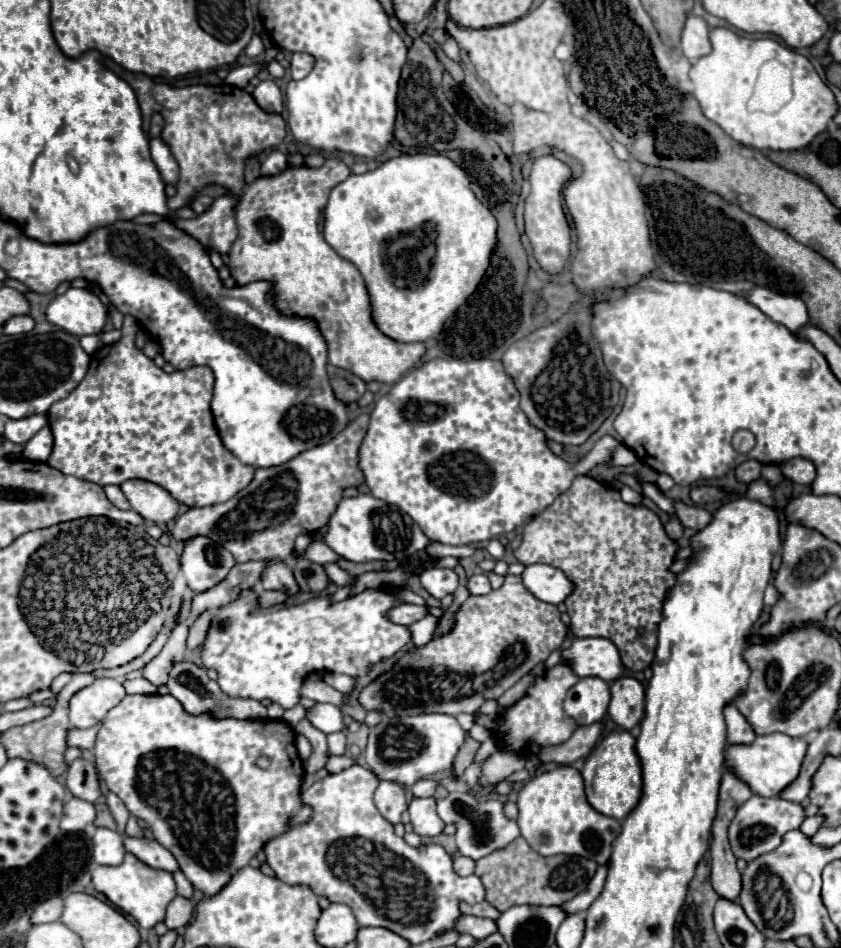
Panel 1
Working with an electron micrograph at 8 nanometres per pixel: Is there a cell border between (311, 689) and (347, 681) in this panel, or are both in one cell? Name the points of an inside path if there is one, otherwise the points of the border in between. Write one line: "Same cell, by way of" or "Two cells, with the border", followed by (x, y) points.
Two cells, with the border (323, 678), (323, 680), (328, 685), (334, 687), (336, 691), (340, 691), (340, 693), (345, 694)

